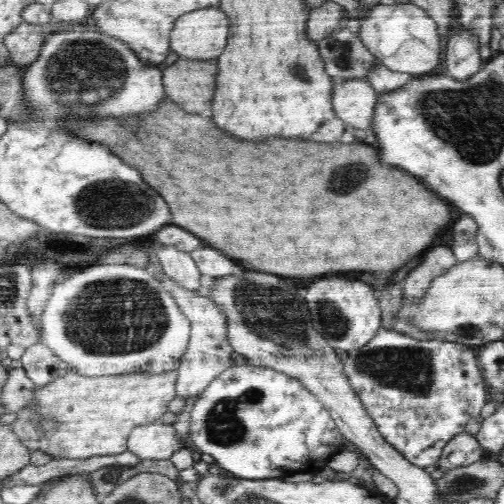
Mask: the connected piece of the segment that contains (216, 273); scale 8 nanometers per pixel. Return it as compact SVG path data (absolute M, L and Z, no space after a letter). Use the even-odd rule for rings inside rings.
M204 246L204 248L196 248L189 252L195 260L200 274L217 279L218 277L230 276L230 274L242 274L242 266L234 264L230 258L226 258L222 252Z

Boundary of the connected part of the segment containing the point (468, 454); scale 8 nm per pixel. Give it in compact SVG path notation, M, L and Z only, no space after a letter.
M464 431L446 444L436 465L444 469L470 466L484 458L483 452L476 436Z

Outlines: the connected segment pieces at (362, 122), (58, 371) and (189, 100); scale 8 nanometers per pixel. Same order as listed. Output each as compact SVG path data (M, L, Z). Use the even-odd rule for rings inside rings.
M349 78L337 81L332 92L332 106L335 113L349 128L342 134L340 141L344 144L352 143L356 140L353 130L371 129L379 94L376 93L367 78Z
M42 342L33 345L22 354L22 368L35 385L40 388L55 382L70 370L68 364L58 358Z
M179 58L176 64L166 68L162 82L170 100L190 114L206 112L216 90L216 62L218 60L190 62Z

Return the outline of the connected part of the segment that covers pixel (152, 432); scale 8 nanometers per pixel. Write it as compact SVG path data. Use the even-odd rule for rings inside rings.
M154 421L136 426L128 438L128 451L146 460L168 460L185 448L172 424Z

